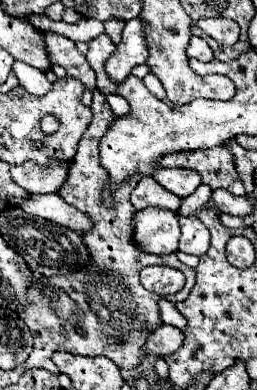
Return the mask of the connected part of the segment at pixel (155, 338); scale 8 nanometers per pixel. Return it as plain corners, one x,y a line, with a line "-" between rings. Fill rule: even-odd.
162,324
150,334
146,342
146,352
156,354
156,356
170,356
182,346
182,342
184,342
184,332
180,328

